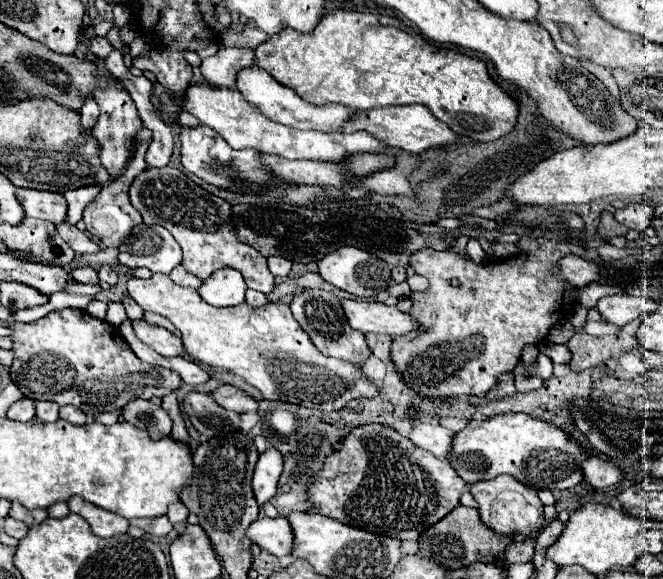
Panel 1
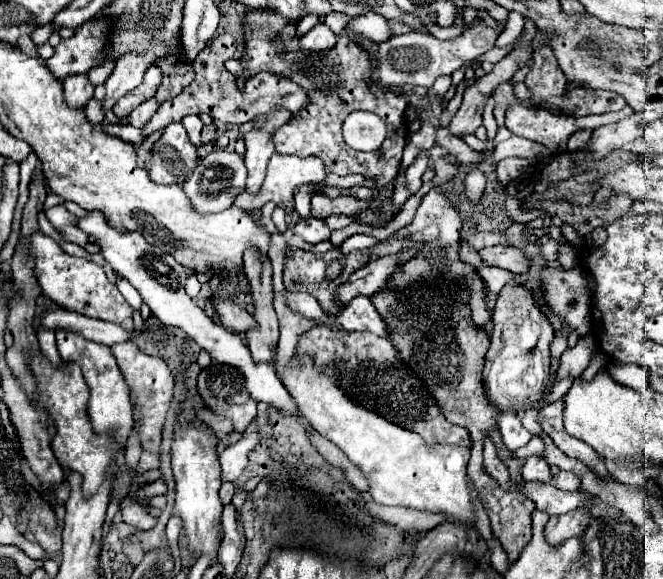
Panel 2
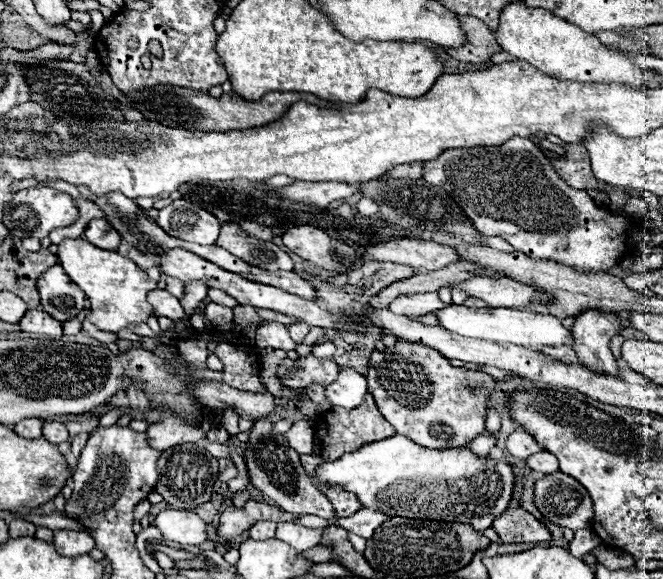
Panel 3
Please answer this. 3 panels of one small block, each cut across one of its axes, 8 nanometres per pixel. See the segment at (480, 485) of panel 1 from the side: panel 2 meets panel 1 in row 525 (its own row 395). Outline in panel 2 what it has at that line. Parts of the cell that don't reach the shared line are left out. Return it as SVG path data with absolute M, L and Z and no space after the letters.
M508 282L502 288L494 306L492 322L494 330L490 334L490 348L482 370L484 392L488 402L498 410L522 416L546 396L544 388L550 378L550 342L554 340L554 330L534 304L532 294L526 288L520 288L518 282Z

